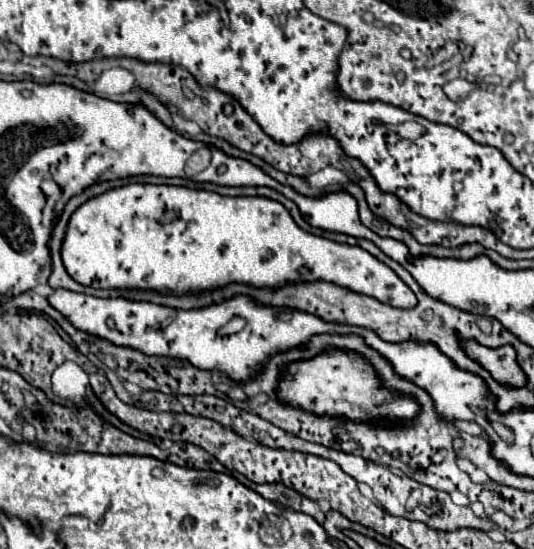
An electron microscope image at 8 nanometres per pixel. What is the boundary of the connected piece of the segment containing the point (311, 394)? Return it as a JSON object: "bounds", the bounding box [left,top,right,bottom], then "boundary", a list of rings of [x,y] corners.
{"bounds":[278,350,418,420],"boundary":[[[332,350],[312,360],[290,364],[286,368],[286,378],[280,380],[278,392],[282,400],[308,408],[308,412],[332,412],[332,416],[348,416],[348,420],[364,420],[364,416],[404,420],[418,412],[418,404],[414,400],[396,396],[378,384],[378,376],[368,360],[346,350]]]}

